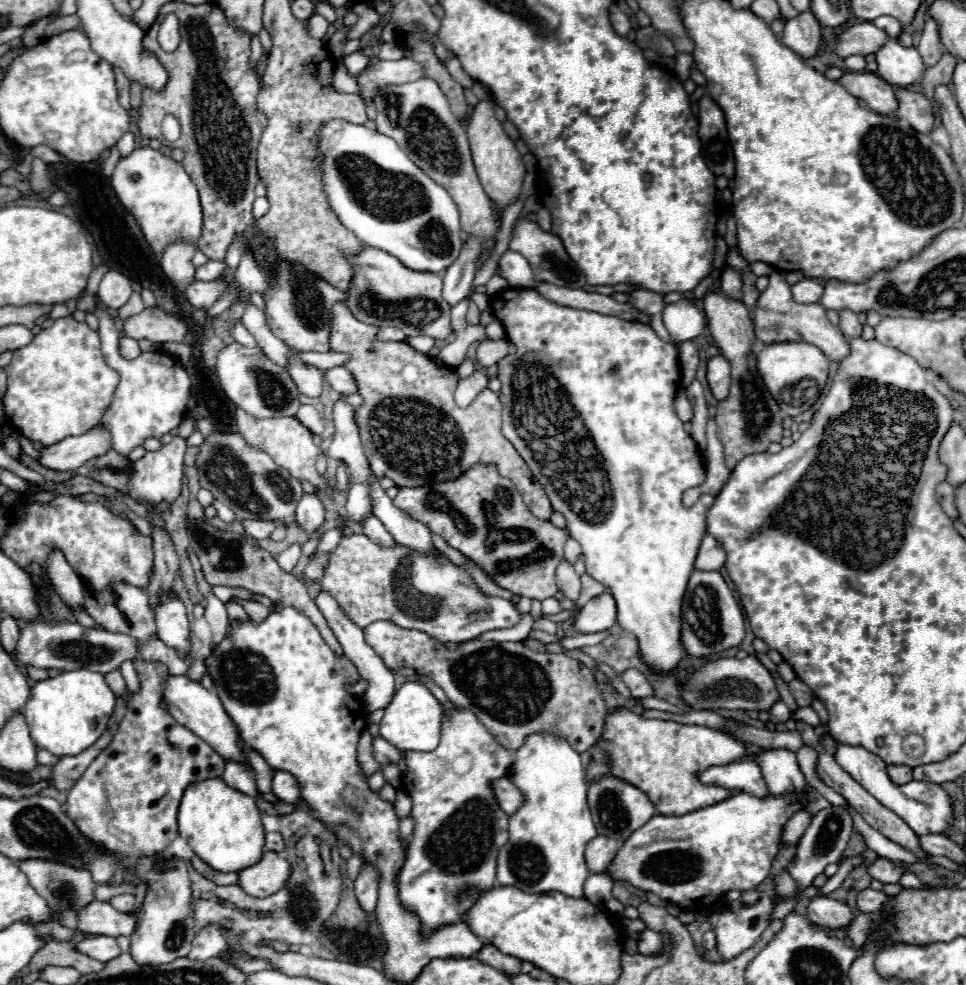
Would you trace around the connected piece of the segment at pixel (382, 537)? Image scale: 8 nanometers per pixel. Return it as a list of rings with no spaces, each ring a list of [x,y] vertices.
[[[368,517],[364,523],[364,535],[368,535],[374,543],[380,543],[380,547],[396,547],[396,541],[392,539],[392,535],[388,535],[386,527],[376,519],[376,517]]]

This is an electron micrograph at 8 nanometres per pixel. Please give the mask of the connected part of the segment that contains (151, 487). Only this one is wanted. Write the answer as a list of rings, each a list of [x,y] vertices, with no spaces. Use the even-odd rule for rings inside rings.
[[[174,437],[168,445],[162,445],[158,451],[148,451],[142,459],[132,463],[130,479],[128,479],[128,493],[130,497],[144,501],[150,507],[156,507],[158,503],[166,501],[172,503],[180,497],[182,485],[184,485],[184,453],[186,453],[186,439]]]

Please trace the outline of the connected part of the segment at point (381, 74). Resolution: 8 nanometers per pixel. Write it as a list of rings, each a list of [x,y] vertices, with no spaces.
[[[398,59],[398,61],[374,61],[364,71],[356,75],[356,83],[360,87],[360,97],[364,101],[372,101],[380,87],[410,83],[424,77],[422,67],[412,59]]]

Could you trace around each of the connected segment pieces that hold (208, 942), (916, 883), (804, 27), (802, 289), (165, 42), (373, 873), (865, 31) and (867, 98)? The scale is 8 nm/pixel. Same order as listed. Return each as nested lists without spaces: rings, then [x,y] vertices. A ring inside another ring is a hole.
[[[212,923],[212,925],[206,925],[202,931],[198,931],[198,935],[192,941],[192,951],[188,953],[188,959],[206,961],[206,959],[218,957],[222,953],[232,953],[232,955],[250,959],[240,947],[234,947],[224,939],[224,935],[222,935],[224,929],[226,929],[224,925]]]
[[[913,873],[904,874],[898,883],[906,888],[932,889],[926,884],[922,884],[919,878]]]
[[[804,11],[798,17],[788,19],[784,23],[782,45],[796,51],[802,59],[814,57],[822,47],[822,27],[818,19],[810,11]]]
[[[802,279],[792,287],[792,295],[798,303],[820,303],[820,295],[824,295],[824,285],[814,279]]]
[[[166,17],[160,27],[160,45],[164,51],[174,51],[180,45],[180,21],[178,17]]]
[[[364,865],[358,879],[354,881],[354,893],[360,907],[368,913],[376,909],[378,901],[378,869],[374,865]]]
[[[864,21],[864,23],[852,25],[846,31],[842,31],[838,41],[834,43],[834,51],[840,57],[870,55],[870,53],[876,53],[880,47],[884,47],[888,39],[890,37],[884,31],[880,31],[874,23]]]
[[[846,73],[842,77],[842,85],[858,99],[862,99],[872,111],[878,115],[894,117],[896,115],[896,95],[894,87],[880,79],[876,73]]]

